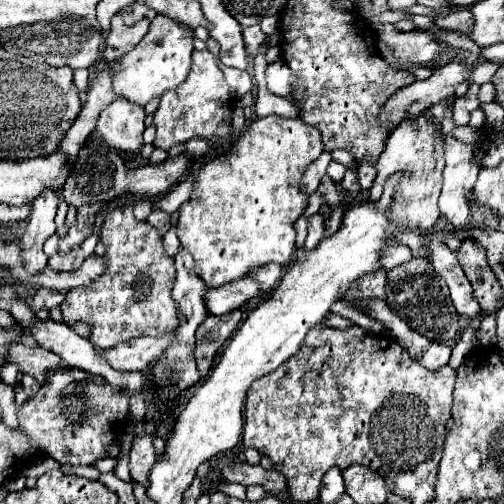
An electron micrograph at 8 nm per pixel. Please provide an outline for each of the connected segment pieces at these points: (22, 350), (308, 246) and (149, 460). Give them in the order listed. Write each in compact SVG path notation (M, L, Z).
M10 342L6 346L8 356L4 358L4 364L16 364L20 372L26 372L34 376L38 382L44 382L44 376L50 368L56 368L58 364L64 364L58 354L52 350L46 350L42 346L30 348L24 342Z
M317 213L309 218L308 233L304 243L304 250L312 250L324 238L324 218L320 213Z
M152 434L136 436L130 450L130 476L132 480L140 482L142 486L148 486L148 474L156 462L154 446L152 446Z

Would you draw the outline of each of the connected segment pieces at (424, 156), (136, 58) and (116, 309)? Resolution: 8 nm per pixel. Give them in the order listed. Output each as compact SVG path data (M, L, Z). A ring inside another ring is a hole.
M444 98L438 104L426 108L420 116L412 116L412 118L406 118L404 122L400 122L392 130L392 134L384 146L384 152L380 154L380 158L376 162L378 176L370 188L372 200L380 198L388 176L392 176L394 172L400 172L400 170L406 172L406 176L396 186L396 196L394 196L394 204L392 204L392 222L398 226L428 230L434 226L434 222L440 216L438 196L442 190L442 170L444 170L442 120L446 116L448 104L450 104L450 98Z
M156 16L150 22L150 30L142 38L142 42L136 44L122 58L108 64L112 72L112 88L118 96L146 106L154 96L162 96L166 90L176 90L176 86L184 82L192 64L192 52L192 34L182 30L172 18Z
M118 204L108 210L100 230L100 242L106 246L106 270L84 290L70 290L60 310L64 322L84 322L92 328L90 342L110 350L122 340L138 336L160 336L178 326L178 310L172 300L174 260L164 254L162 236L158 230L134 218L134 204Z

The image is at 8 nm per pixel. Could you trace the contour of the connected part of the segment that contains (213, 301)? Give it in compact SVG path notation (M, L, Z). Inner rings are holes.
M240 278L236 282L228 282L228 286L220 288L210 288L204 294L208 312L214 316L224 316L230 314L232 310L238 310L246 306L252 298L260 296L260 284L254 278Z

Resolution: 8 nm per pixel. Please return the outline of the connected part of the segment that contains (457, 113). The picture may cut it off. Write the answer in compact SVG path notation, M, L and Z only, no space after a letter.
M474 84L474 86L468 88L466 96L454 100L454 106L452 106L454 126L466 126L468 120L470 120L470 112L474 108L478 108L478 106L480 106L480 102L478 102L478 86Z

